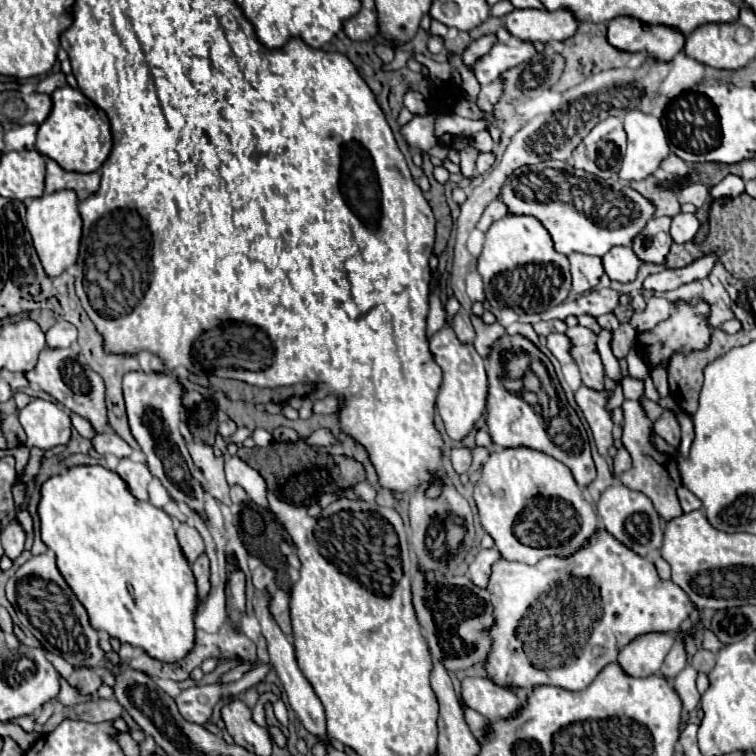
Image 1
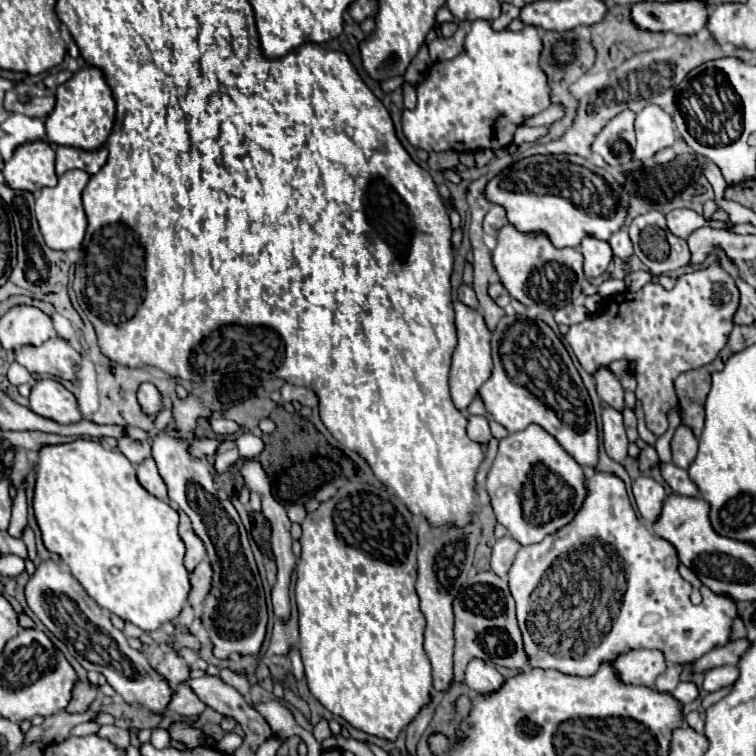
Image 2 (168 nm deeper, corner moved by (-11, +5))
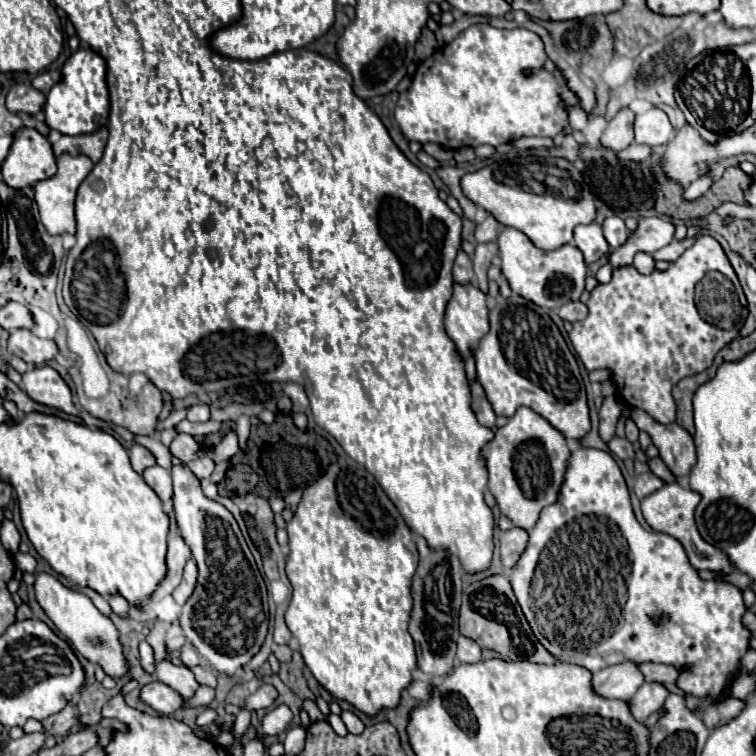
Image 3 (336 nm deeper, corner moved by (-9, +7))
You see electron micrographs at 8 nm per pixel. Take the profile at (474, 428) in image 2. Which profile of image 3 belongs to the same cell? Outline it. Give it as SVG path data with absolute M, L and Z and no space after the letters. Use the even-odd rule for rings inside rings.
M473 382L473 386L471 386L471 408L473 408L479 424L483 424L487 428L495 428L495 412L491 408L491 404L487 402L483 388L477 382Z

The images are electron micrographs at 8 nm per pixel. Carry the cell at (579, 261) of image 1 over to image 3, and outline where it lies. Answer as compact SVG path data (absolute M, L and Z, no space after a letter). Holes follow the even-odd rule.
M599 224L577 226L575 236L573 236L573 244L583 252L587 264L597 262L599 258L603 258L609 252L609 244L603 238L603 232L601 232Z

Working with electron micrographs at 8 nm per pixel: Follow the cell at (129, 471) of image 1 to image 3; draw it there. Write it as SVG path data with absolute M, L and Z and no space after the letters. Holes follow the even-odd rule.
M151 466L143 472L143 478L145 482L155 490L155 494L161 498L163 504L171 502L171 496L173 496L173 486L171 486L171 476L165 468L161 466Z

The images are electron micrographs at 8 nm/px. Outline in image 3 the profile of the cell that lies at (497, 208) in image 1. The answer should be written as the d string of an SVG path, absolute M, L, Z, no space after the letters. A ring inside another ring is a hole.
M487 214L487 218L481 224L477 224L477 228L475 228L475 240L477 242L497 240L497 228L499 228L499 222L493 218L493 214Z

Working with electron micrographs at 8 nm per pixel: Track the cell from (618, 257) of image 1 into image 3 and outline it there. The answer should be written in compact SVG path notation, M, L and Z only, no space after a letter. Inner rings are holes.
M611 216L603 222L603 234L605 234L605 240L609 242L609 246L615 250L619 246L623 246L629 238L629 230L625 228L625 222L617 216Z

